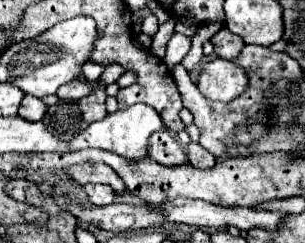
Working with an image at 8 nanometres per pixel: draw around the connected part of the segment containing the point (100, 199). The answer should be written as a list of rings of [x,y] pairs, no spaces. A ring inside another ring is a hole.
[[[87,183],[87,185],[83,185],[83,189],[87,191],[87,197],[93,205],[111,205],[115,201],[115,193],[107,185]]]

